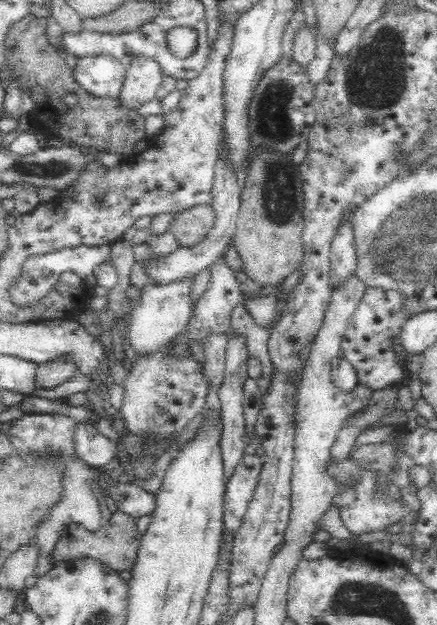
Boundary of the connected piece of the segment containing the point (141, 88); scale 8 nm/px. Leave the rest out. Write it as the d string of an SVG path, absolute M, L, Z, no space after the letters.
M134 58L131 64L125 72L123 87L116 100L126 109L137 110L156 97L163 76L160 67L150 58Z

